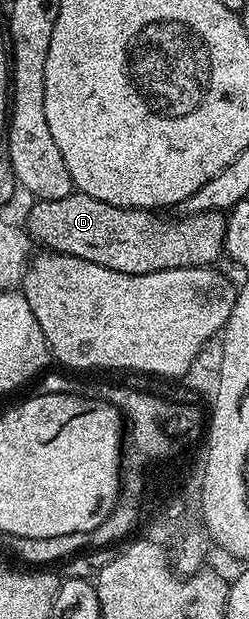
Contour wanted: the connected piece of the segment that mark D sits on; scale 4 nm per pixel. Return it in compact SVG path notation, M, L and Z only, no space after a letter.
M78 191L65 195L65 199L36 200L34 204L27 213L25 229L38 244L39 241L43 244L40 246L44 250L73 255L77 259L85 259L89 263L97 263L113 271L145 275L153 271L188 269L198 265L211 267L216 264L215 260L219 256L222 258L225 253L223 240L227 234L227 218L222 213L198 213L188 217L180 216L179 221L170 221L167 217L159 217L163 215L150 209L113 207L109 203L101 203L101 199L93 199Z

